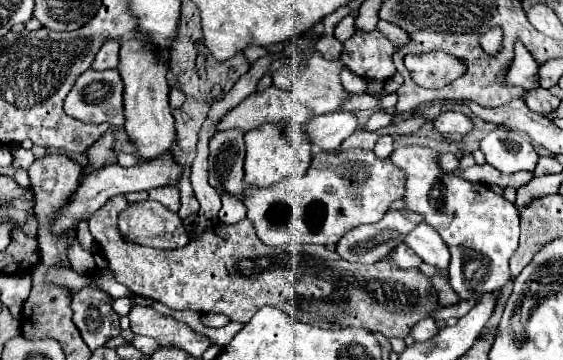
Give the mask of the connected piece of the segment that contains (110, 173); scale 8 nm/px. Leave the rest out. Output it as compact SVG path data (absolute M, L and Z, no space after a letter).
M165 152L157 158L151 160L141 160L137 166L131 168L123 168L119 164L109 164L97 172L91 172L87 176L81 178L81 186L77 188L77 194L73 194L71 202L61 210L53 232L63 232L67 228L75 228L79 220L89 218L95 210L99 210L103 206L103 202L107 202L107 198L115 196L115 194L127 194L127 192L141 192L141 190L153 190L153 188L163 188L163 186L171 186L177 184L183 176L183 164L177 162L177 158L171 152Z

